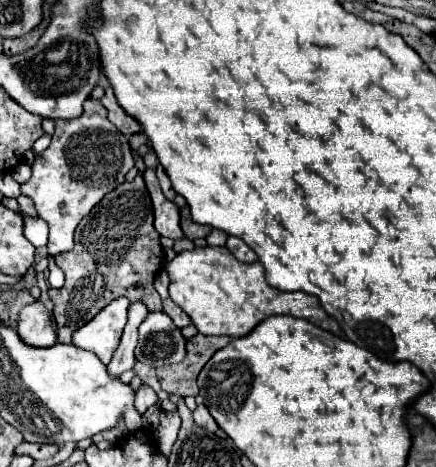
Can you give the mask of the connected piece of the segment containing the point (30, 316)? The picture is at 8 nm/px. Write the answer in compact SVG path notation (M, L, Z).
M33 301L31 305L21 309L17 331L21 339L33 347L51 347L53 343L57 343L57 335L51 327L49 311L41 301Z

